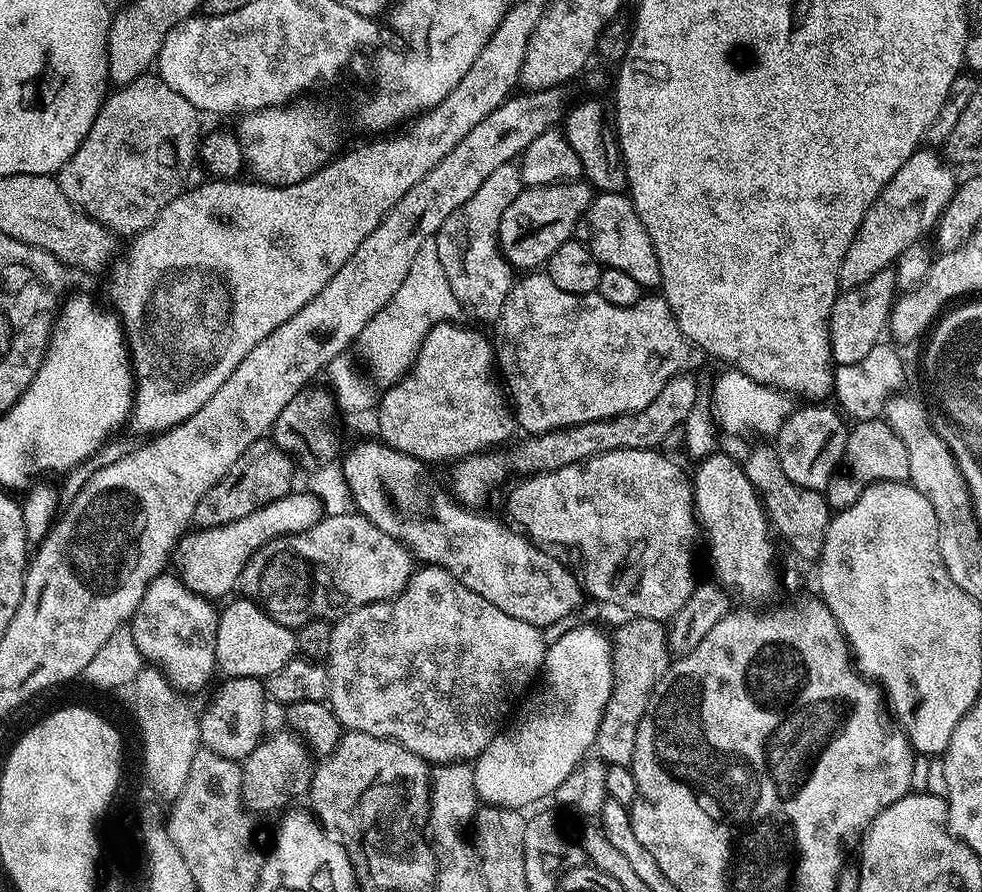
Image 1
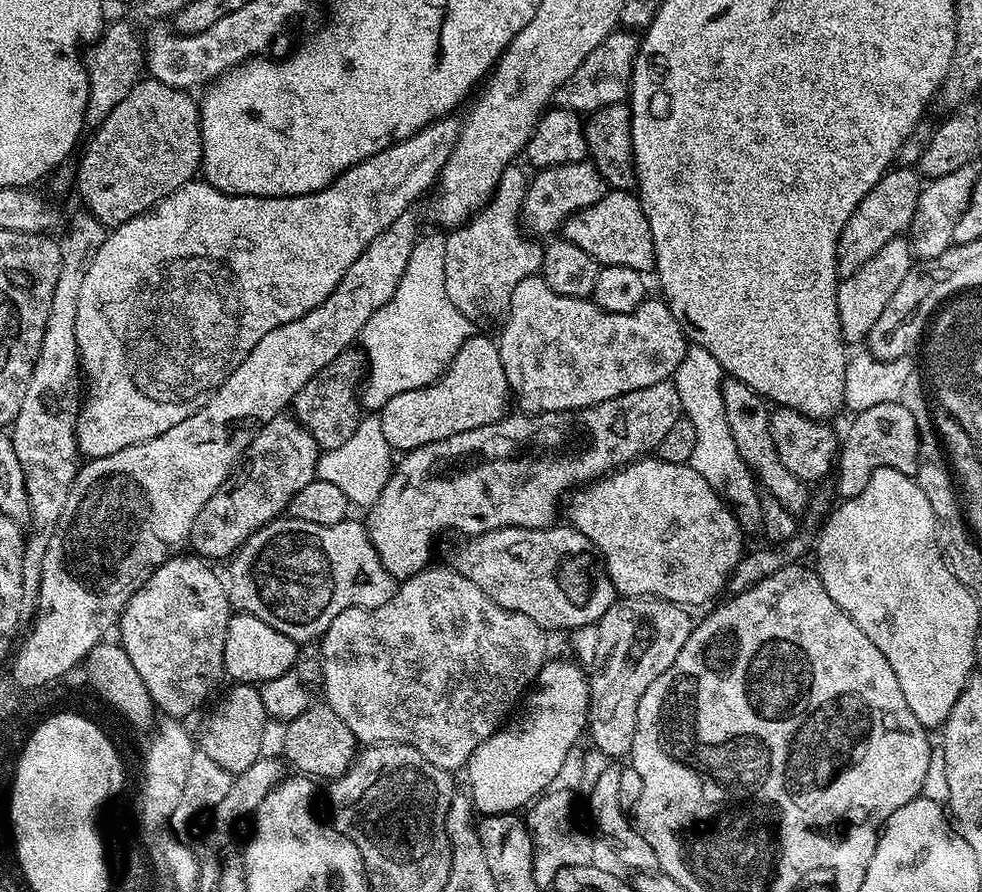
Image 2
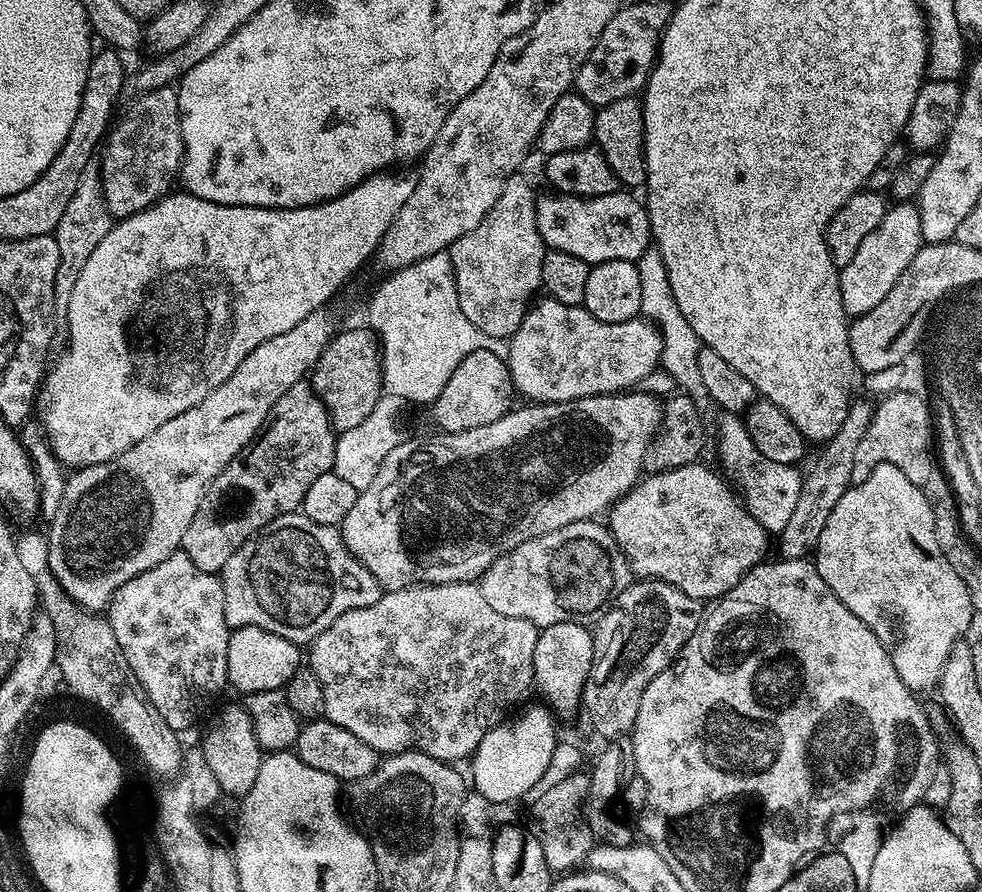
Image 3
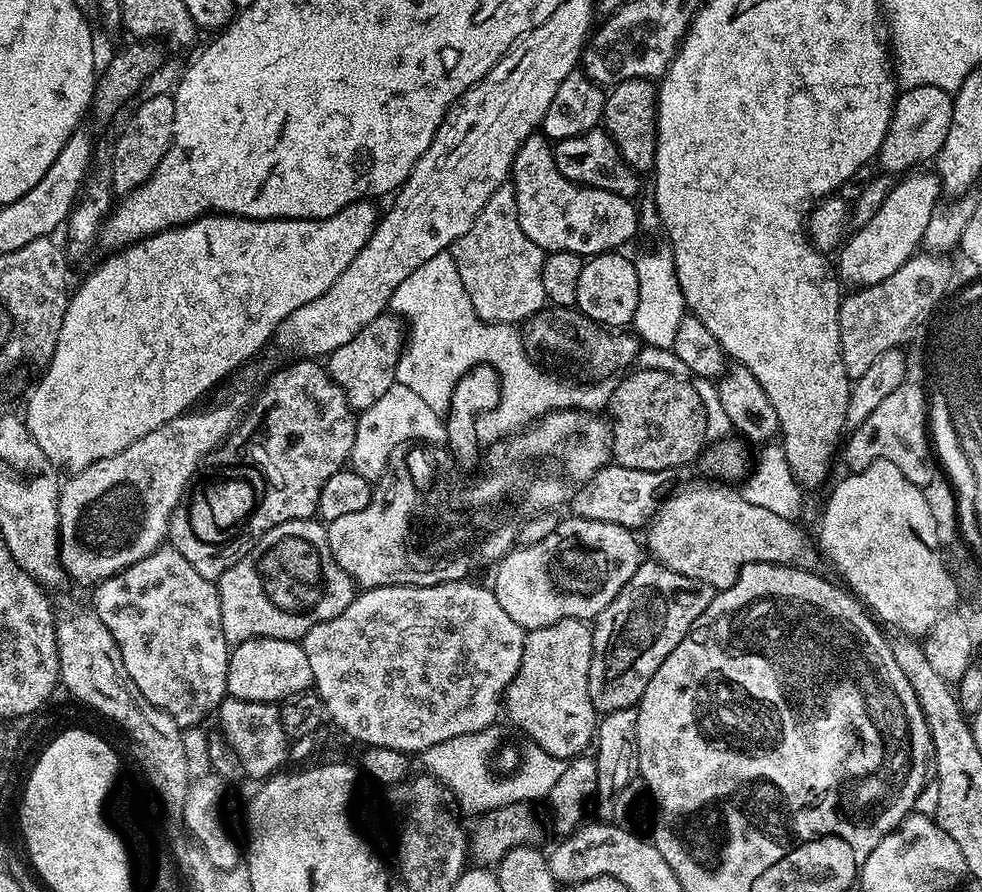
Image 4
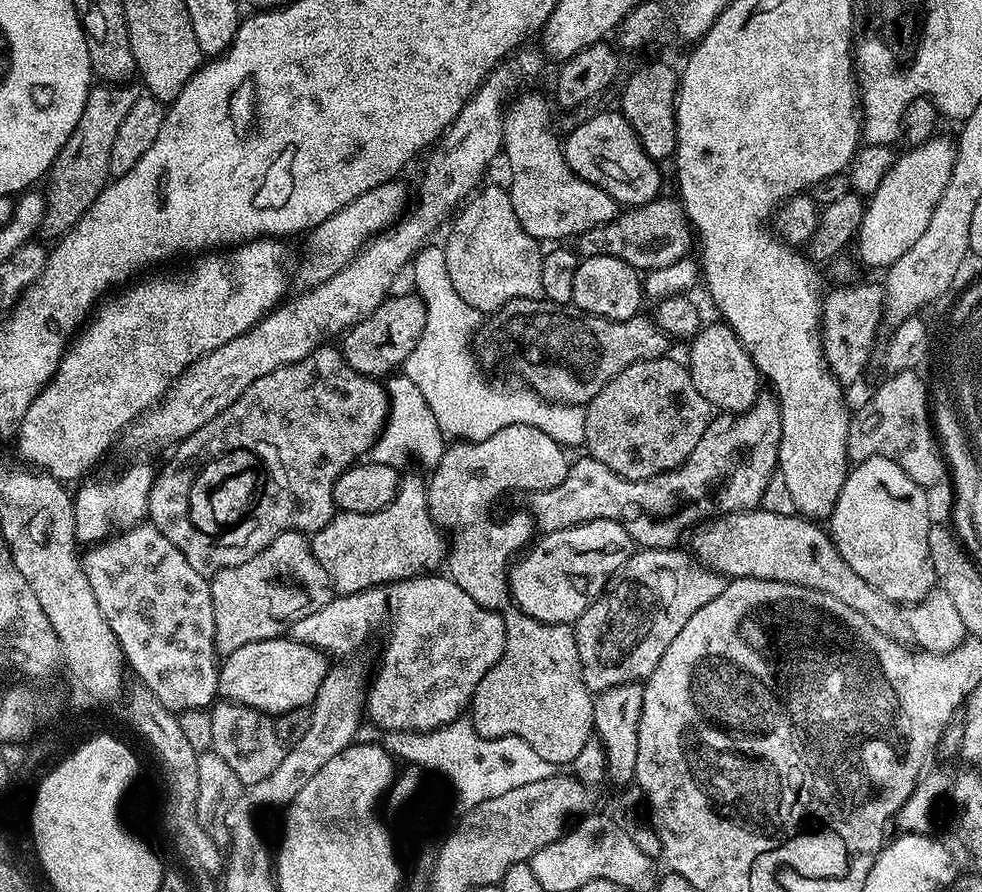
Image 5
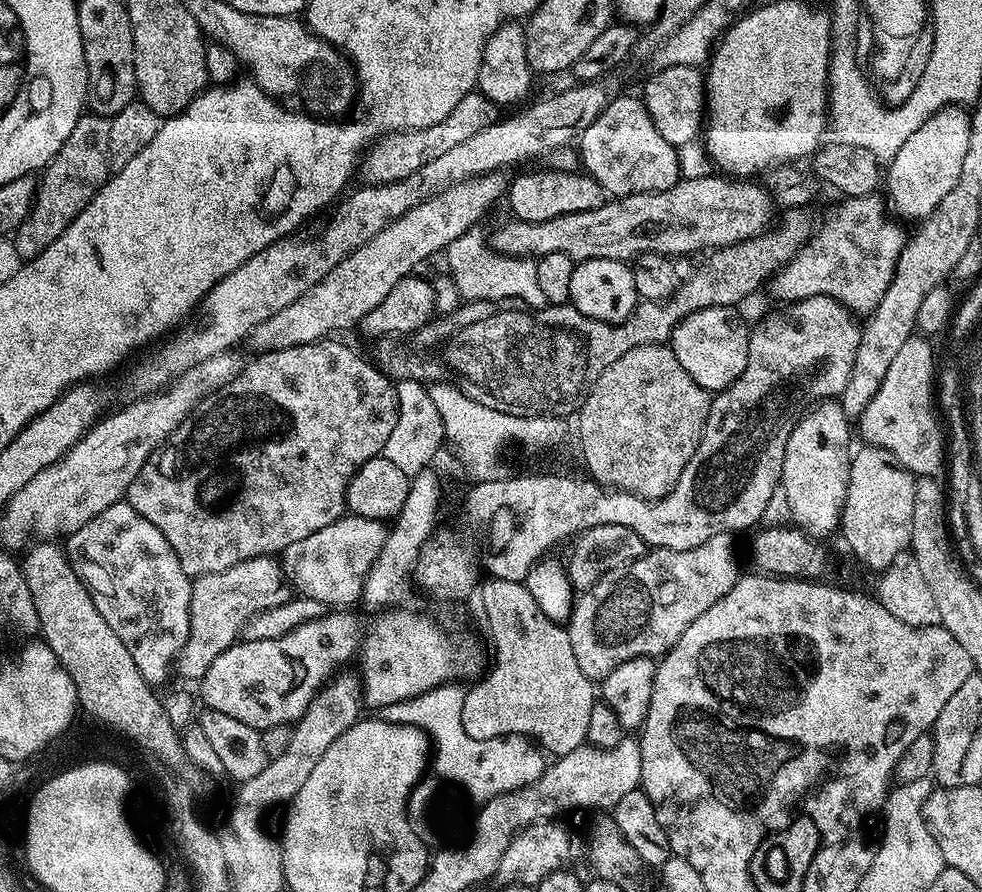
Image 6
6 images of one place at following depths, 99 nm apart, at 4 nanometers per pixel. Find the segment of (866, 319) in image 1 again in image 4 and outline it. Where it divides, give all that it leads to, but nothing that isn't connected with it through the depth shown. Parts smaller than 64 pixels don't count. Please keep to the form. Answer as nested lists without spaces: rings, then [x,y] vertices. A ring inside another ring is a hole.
[[[912,170],[901,175],[879,206],[878,212],[864,225],[857,227],[852,232],[853,236],[851,233],[847,237],[838,252],[838,276],[845,285],[869,288],[872,284],[890,278],[890,274],[898,271],[911,256],[917,255],[924,242],[926,226],[930,226],[930,218],[936,213],[941,199],[939,196],[942,196],[940,177],[931,171],[924,171],[928,170]]]

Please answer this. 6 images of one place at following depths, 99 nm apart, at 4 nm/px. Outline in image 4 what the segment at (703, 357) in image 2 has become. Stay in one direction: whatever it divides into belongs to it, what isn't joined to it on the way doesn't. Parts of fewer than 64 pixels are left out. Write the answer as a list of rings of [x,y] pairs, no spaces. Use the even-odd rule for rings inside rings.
[[[662,244],[633,259],[638,273],[638,303],[632,319],[635,335],[647,346],[671,348],[677,334],[678,322],[686,315],[687,304],[678,282],[673,250]]]

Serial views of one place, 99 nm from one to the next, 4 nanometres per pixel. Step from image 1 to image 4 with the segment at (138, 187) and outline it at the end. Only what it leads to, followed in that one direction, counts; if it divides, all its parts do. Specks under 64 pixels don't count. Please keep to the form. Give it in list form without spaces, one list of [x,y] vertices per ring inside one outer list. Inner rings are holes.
[[[171,95],[155,96],[149,100],[141,99],[139,103],[136,113],[129,118],[128,125],[121,130],[116,144],[111,145],[112,188],[120,194],[133,192],[138,186],[145,184],[154,174],[158,162],[162,162],[166,150],[172,144],[172,131],[174,130],[173,97]]]

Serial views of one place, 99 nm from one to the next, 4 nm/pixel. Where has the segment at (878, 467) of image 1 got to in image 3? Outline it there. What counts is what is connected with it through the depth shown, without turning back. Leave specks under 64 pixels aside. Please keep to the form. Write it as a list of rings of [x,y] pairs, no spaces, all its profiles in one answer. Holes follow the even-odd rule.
[[[919,391],[892,392],[875,405],[872,421],[860,443],[860,452],[854,454],[852,483],[860,484],[871,474],[876,464],[893,464],[910,478],[910,482],[928,486],[934,464],[934,416],[930,404],[920,397]]]

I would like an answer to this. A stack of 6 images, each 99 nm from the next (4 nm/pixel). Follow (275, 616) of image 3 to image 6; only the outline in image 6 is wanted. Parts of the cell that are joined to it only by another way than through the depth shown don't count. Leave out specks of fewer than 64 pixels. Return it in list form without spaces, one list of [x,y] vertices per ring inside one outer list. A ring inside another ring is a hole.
[[[272,556],[250,558],[246,562],[238,562],[238,566],[195,577],[192,582],[192,629],[178,657],[178,672],[180,668],[186,679],[198,682],[204,677],[206,670],[210,670],[210,662],[214,662],[218,654],[222,654],[231,644],[241,639],[250,618],[254,618],[258,612],[285,604],[287,600],[293,599],[293,596],[293,589],[286,583],[283,563]]]

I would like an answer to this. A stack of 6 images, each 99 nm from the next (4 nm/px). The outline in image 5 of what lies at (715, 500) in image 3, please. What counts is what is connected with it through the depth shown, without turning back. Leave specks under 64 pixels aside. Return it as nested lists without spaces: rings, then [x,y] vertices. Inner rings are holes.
[[[761,508],[733,512],[703,523],[691,533],[693,555],[703,566],[726,578],[754,577],[825,592],[849,606],[884,637],[897,644],[909,645],[913,635],[901,607],[854,573],[838,554],[831,535],[821,528],[815,521],[794,514],[772,514]]]

